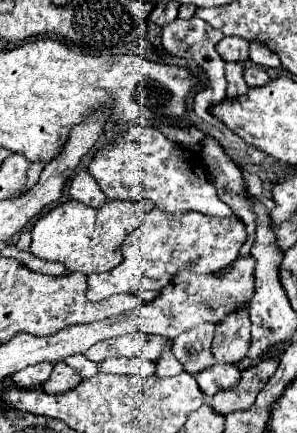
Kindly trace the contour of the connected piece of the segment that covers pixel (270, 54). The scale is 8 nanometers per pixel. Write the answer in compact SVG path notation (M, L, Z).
M252 41L252 49L250 49L250 61L256 65L264 65L264 67L280 67L280 59L274 51L270 51L264 43L260 41Z

